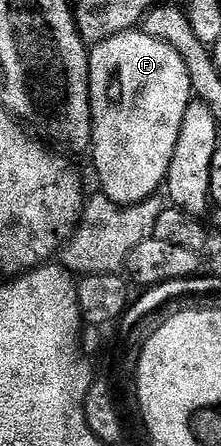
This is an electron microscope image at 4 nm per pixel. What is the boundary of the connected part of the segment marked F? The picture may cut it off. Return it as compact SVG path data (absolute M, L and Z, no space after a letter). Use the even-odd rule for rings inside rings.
M142 31L118 33L109 39L100 41L90 50L89 56L91 59L89 63L89 87L91 88L91 140L89 148L91 148L91 157L95 160L95 173L99 176L100 187L98 188L113 204L130 206L146 202L149 196L157 192L158 189L160 192L164 188L169 163L173 159L173 151L177 145L177 135L181 129L181 119L185 117L185 107L193 100L190 71L187 69L187 64L184 63L182 55L172 45L161 39L153 39L153 35Z

